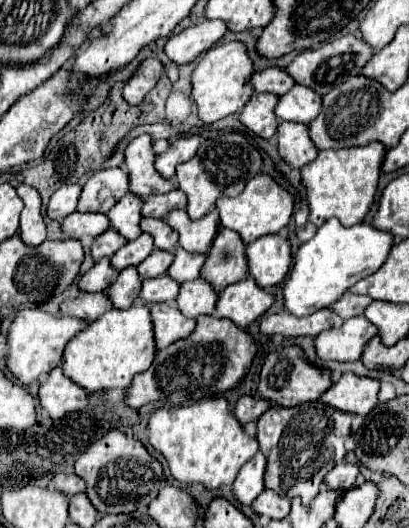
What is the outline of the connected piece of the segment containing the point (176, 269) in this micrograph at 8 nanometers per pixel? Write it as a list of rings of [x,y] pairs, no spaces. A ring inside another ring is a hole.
[[[176,247],[174,249],[174,261],[172,261],[172,267],[168,269],[168,275],[172,279],[176,279],[178,283],[198,279],[200,269],[204,267],[204,261],[206,261],[204,253],[188,253],[188,251]]]

